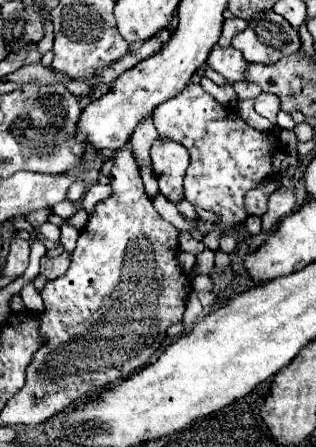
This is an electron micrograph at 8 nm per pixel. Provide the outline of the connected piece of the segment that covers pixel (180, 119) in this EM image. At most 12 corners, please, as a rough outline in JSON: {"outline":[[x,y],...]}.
{"outline":[[200,83],[158,105],[160,137],[190,153],[183,181],[220,229],[280,173],[274,133],[252,129]]}

